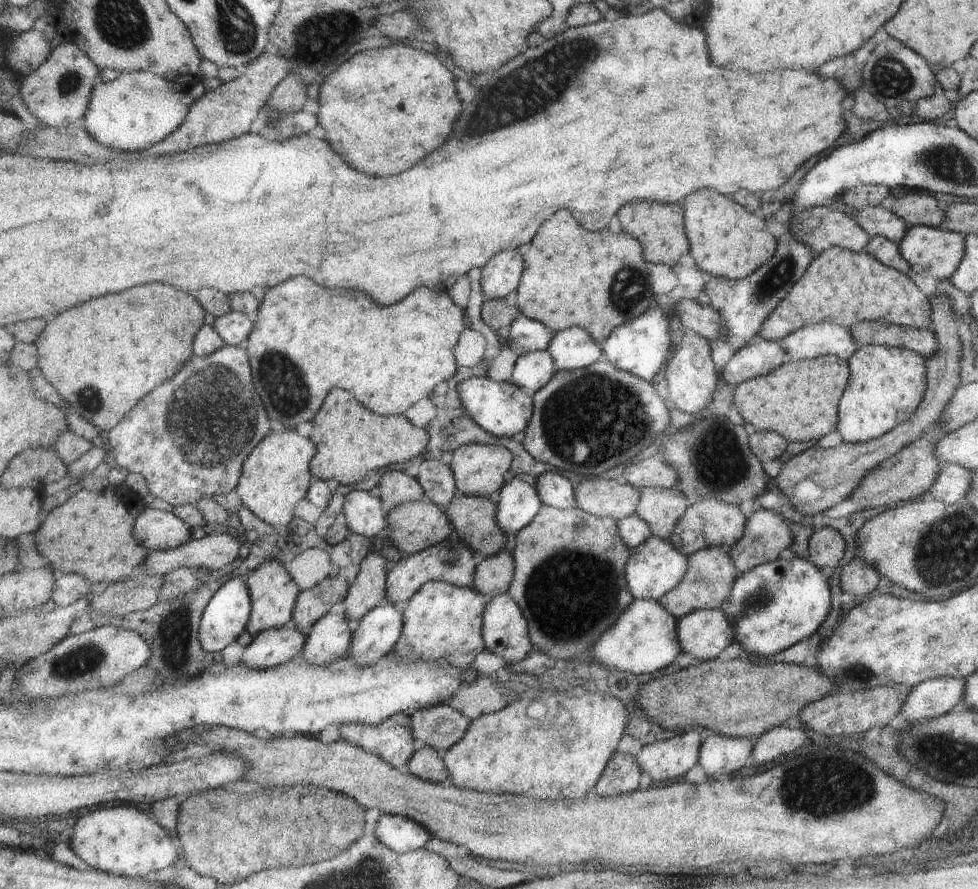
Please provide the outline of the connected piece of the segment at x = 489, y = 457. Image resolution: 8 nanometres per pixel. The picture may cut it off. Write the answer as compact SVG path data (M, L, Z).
M468 444L452 452L450 467L456 476L456 485L461 494L470 497L489 497L505 486L505 474L512 470L514 454L501 445Z

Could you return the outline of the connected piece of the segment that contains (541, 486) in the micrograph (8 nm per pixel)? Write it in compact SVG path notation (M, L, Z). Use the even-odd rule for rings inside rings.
M557 470L539 475L533 480L540 499L545 505L551 505L558 509L574 509L578 507L576 490L573 484L557 473Z

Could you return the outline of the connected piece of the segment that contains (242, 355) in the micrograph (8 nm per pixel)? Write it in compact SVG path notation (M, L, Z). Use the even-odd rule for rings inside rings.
M225 345L223 348L217 349L213 354L208 354L206 357L200 357L193 354L188 360L184 368L175 375L173 380L167 380L165 384L157 386L153 392L150 392L144 399L141 399L132 408L124 419L115 427L108 431L108 448L114 454L115 466L127 472L137 472L141 474L147 482L148 490L154 495L169 504L174 506L183 506L183 504L194 505L202 498L213 498L215 495L226 495L236 490L240 483L242 471L244 470L244 462L249 458L253 449L272 433L271 418L265 410L265 404L261 400L261 396L257 394L255 386L253 386L253 371L250 356L245 349L245 346Z

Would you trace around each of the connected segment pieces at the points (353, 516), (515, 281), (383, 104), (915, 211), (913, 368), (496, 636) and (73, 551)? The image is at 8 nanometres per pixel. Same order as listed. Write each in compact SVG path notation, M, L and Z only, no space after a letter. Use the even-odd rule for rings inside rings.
M351 491L344 498L341 517L352 532L371 538L379 536L388 526L384 502L368 491Z
M501 252L494 256L482 268L479 282L483 296L486 300L507 298L519 288L524 270L523 256L519 252Z
M393 42L388 47L361 51L326 76L320 88L319 112L315 116L329 136L325 140L333 144L337 154L345 156L353 168L369 176L393 176L415 166L447 140L453 130L453 122L457 122L461 114L463 104L457 100L455 78L449 68L435 54L427 54L423 49L415 50L411 46L411 43Z
M916 192L904 196L894 197L893 206L889 209L898 216L905 225L925 225L926 227L937 227L942 223L944 215L943 207L939 206L934 196Z
M865 345L846 360L848 381L836 408L836 429L843 443L873 440L909 420L926 387L924 360L910 350Z
M508 592L488 600L483 632L486 650L501 657L507 668L523 662L534 645L528 620Z
M111 486L107 492L99 494L79 488L65 503L45 516L40 530L35 532L35 545L51 566L65 575L71 572L90 582L109 584L126 581L136 575L137 568L143 566L149 556L131 528L145 508L141 496L127 486Z

